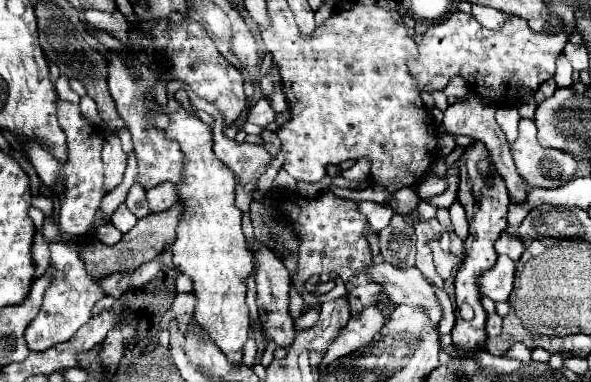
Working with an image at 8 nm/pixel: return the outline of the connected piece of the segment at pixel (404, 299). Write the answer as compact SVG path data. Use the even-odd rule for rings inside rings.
M387 261L383 263L371 263L365 267L371 281L381 285L383 293L395 303L395 305L427 305L425 309L433 309L429 317L439 323L441 319L441 307L437 303L437 297L433 293L433 287L423 279L421 271L417 267L401 269Z

